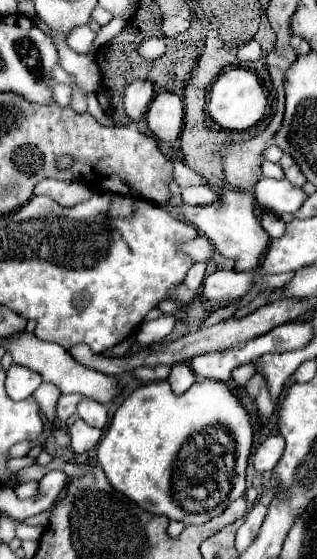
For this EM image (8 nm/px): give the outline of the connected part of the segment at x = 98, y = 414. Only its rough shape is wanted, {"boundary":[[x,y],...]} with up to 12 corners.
{"boundary":[[82,398],[78,416],[94,426],[104,428],[108,422],[106,406]]}

